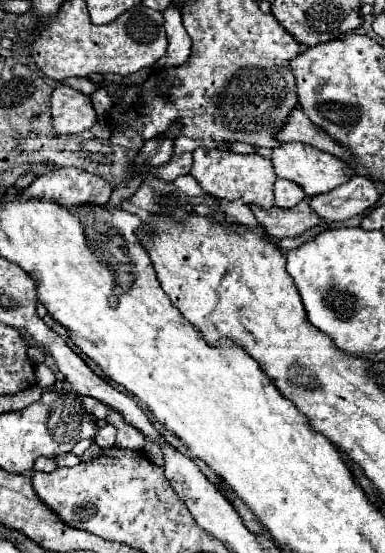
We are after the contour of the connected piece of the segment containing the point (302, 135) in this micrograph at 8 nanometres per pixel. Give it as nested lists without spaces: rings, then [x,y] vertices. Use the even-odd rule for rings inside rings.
[[[293,108],[289,112],[289,118],[279,128],[279,132],[275,134],[275,140],[279,144],[283,144],[283,142],[305,142],[305,144],[321,148],[321,150],[353,164],[351,154],[345,148],[341,148],[337,142],[333,142],[321,128],[317,128],[313,122],[309,122],[309,118],[305,118],[301,108]]]

